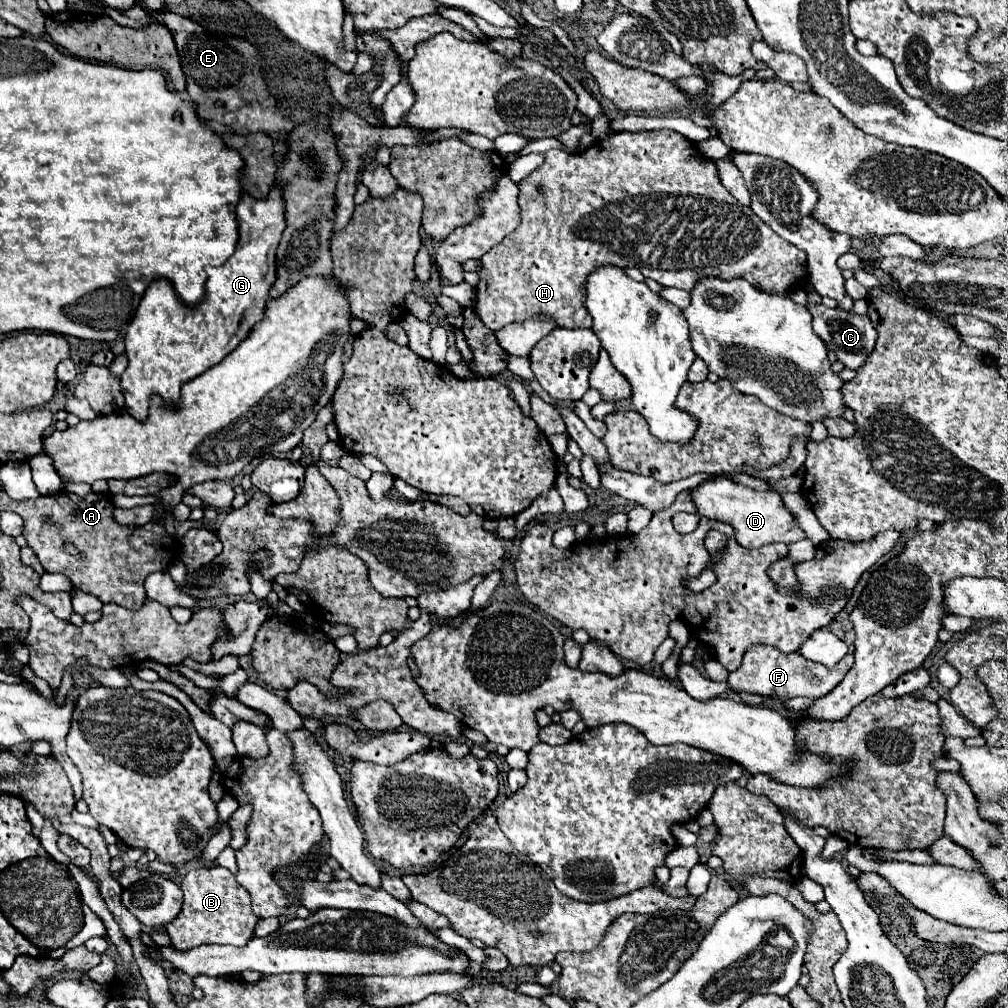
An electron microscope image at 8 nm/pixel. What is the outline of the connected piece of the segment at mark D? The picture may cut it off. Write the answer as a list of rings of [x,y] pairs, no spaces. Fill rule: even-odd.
[[[710,478],[696,488],[690,488],[690,498],[696,506],[698,516],[712,518],[718,522],[728,522],[734,528],[736,542],[744,548],[762,548],[766,544],[782,542],[794,544],[804,538],[804,532],[794,524],[792,516],[786,512],[780,494],[776,492],[756,492],[742,484],[732,482],[730,478]]]

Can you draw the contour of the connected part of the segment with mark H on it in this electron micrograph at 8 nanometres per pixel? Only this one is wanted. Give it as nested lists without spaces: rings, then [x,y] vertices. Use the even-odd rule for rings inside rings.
[[[672,130],[616,132],[576,154],[566,154],[558,148],[548,150],[544,164],[528,174],[518,188],[522,224],[482,256],[484,266],[478,272],[480,284],[474,308],[494,332],[538,314],[552,316],[562,328],[584,326],[584,320],[592,320],[584,306],[584,278],[596,266],[638,268],[646,278],[682,290],[692,290],[704,276],[744,278],[754,286],[764,286],[768,292],[808,284],[804,278],[808,276],[804,250],[772,234],[772,228],[760,222],[752,208],[740,206],[720,184],[716,162],[702,156],[694,142]]]

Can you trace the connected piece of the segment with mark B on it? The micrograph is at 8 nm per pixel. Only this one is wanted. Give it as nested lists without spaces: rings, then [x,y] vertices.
[[[216,866],[216,868],[194,868],[190,870],[184,880],[182,880],[182,890],[184,890],[184,906],[180,914],[164,924],[164,930],[168,932],[172,946],[178,950],[189,950],[200,944],[217,944],[232,946],[246,946],[246,942],[254,936],[254,926],[258,922],[258,916],[252,912],[250,906],[250,894],[236,882],[234,874],[228,868]]]

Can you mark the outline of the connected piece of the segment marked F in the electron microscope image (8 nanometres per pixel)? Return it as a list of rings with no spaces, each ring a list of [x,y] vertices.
[[[752,646],[744,654],[742,666],[738,670],[730,672],[728,684],[732,686],[734,692],[750,692],[750,694],[766,696],[766,698],[790,700],[790,698],[804,696],[804,698],[810,698],[810,700],[818,700],[818,698],[830,694],[842,682],[842,678],[852,668],[852,664],[854,664],[852,654],[846,654],[834,668],[828,668],[820,662],[806,660],[798,652],[784,654],[784,652],[780,652],[772,646]]]

